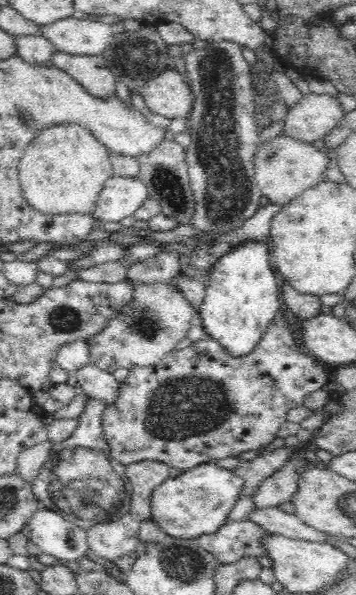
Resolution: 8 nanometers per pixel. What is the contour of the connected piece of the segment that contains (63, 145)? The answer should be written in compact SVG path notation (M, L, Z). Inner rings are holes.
M60 123L46 127L28 144L19 161L22 195L25 201L44 215L92 215L104 183L114 176L110 156L108 148L79 123Z

